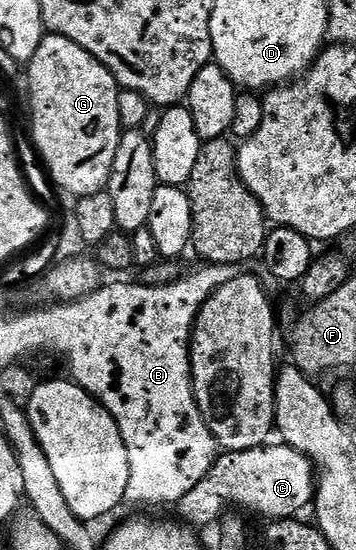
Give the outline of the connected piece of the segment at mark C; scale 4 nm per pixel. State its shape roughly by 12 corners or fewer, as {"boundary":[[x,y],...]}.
{"boundary":[[283,444],[224,452],[175,503],[189,527],[226,508],[264,520],[313,505],[312,461]]}

